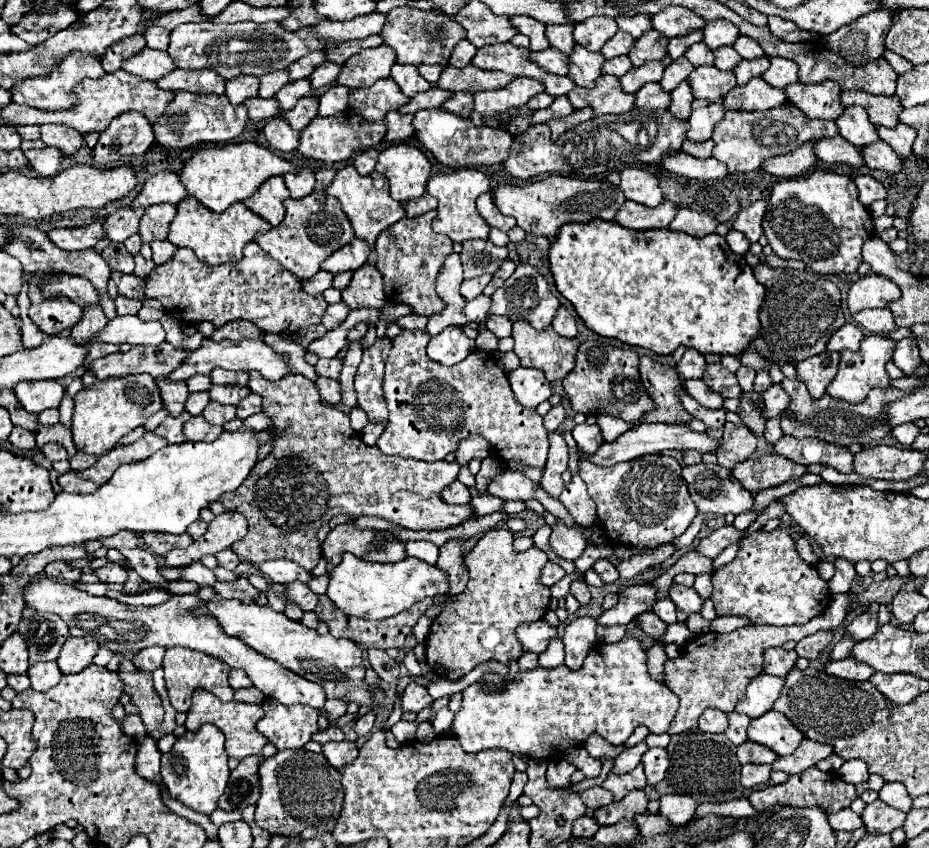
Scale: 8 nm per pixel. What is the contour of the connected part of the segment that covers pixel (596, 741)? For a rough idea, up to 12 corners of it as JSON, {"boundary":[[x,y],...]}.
{"boundary":[[590,734],[584,748],[600,758],[614,754],[620,746],[610,746],[602,736]]}

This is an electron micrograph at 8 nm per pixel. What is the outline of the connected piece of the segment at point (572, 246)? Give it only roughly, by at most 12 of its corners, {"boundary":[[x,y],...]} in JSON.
{"boundary":[[564,224],[584,324],[738,356],[764,288],[718,234]]}

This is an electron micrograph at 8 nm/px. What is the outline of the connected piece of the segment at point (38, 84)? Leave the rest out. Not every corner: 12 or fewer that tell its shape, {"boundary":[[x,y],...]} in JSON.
{"boundary":[[70,52],[48,74],[20,80],[12,102],[70,108],[82,78],[104,76],[94,56]]}

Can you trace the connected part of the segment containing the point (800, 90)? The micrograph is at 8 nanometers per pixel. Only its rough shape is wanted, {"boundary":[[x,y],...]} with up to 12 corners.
{"boundary":[[834,80],[790,84],[788,100],[808,118],[836,120],[844,106]]}

